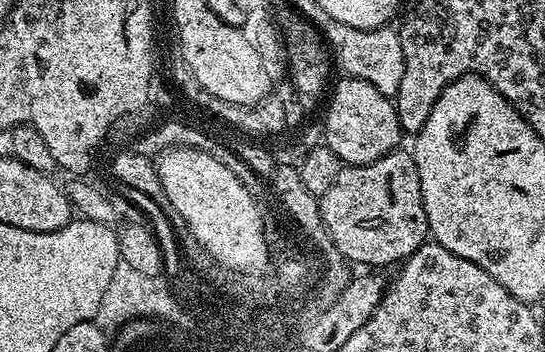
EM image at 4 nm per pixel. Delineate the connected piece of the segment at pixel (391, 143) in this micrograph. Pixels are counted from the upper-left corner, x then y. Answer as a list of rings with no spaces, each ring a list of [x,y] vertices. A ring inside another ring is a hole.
[[[342,77],[333,84],[329,96],[330,108],[324,118],[325,146],[336,153],[346,165],[364,165],[399,150],[404,132],[398,120],[398,108],[389,95],[380,93],[368,81]],[[334,95],[334,96],[333,96]]]

